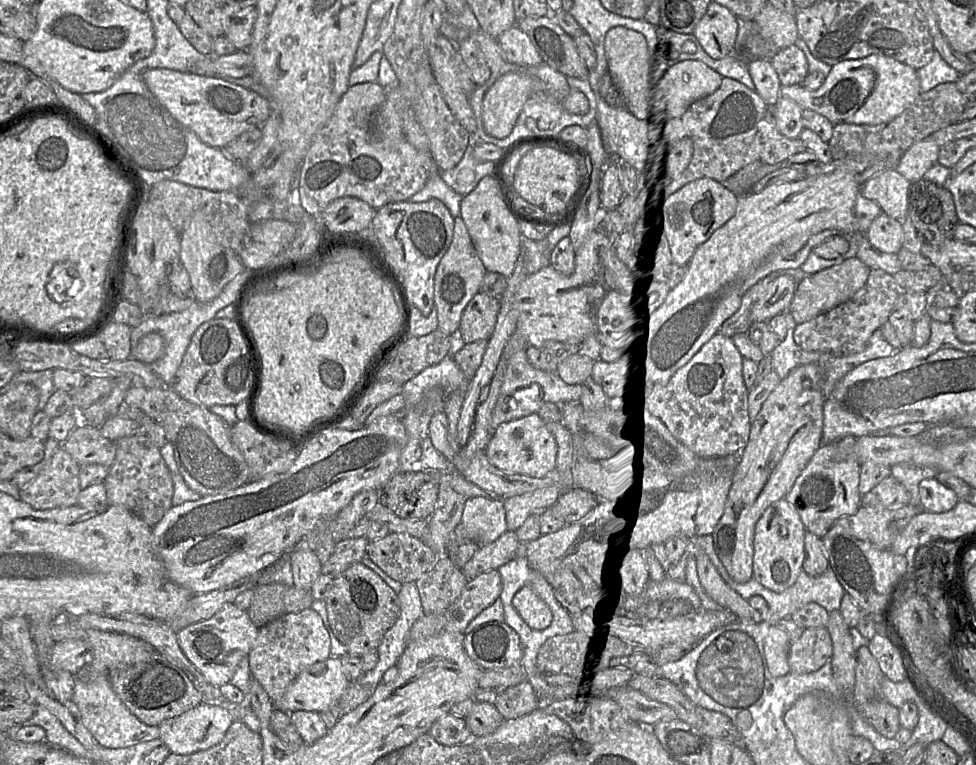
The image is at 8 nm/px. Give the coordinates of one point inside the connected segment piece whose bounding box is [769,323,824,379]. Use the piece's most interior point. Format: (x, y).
(786, 355)

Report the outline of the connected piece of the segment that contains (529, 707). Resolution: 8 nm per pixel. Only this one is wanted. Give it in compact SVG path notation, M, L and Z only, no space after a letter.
M523 682L500 691L495 706L504 720L511 720L531 713L540 704L541 700L531 683Z

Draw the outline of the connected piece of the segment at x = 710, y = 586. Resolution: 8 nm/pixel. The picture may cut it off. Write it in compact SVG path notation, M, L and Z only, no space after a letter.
M712 534L707 536L696 537L690 539L684 554L677 564L673 564L667 570L669 578L678 582L685 582L685 566L690 558L697 561L698 577L702 587L707 595L719 606L719 609L727 610L734 615L735 618L751 619L752 610L748 601L743 598L733 587L734 583L723 565L719 562L712 547Z

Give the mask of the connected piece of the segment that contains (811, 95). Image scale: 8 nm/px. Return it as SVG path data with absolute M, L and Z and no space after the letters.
M882 54L843 60L832 65L824 83L816 90L807 89L803 83L780 90L780 96L794 100L803 111L813 110L828 118L834 125L877 125L888 122L912 105L920 93L917 70Z

